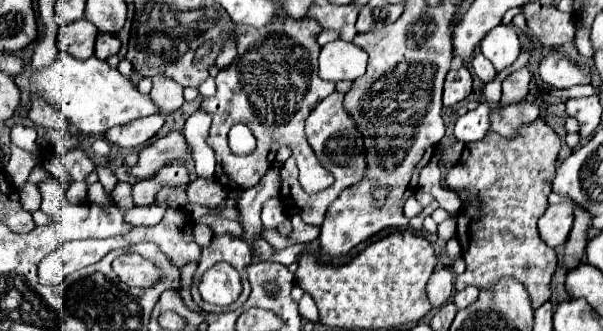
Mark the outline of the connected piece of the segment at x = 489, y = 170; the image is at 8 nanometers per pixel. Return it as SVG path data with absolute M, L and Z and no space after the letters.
M536 119L528 127L520 131L516 139L504 139L498 133L488 133L482 141L466 143L460 161L446 171L446 187L454 193L470 193L478 199L478 207L466 203L458 213L458 231L456 239L462 245L462 259L466 261L466 271L456 277L456 291L464 287L478 287L478 289L492 289L500 277L514 277L520 281L528 295L532 309L538 309L544 301L550 299L550 277L558 265L556 253L548 247L538 235L538 217L548 207L548 195L552 193L552 179L556 171L556 159L560 151L558 135L546 125L544 119Z

